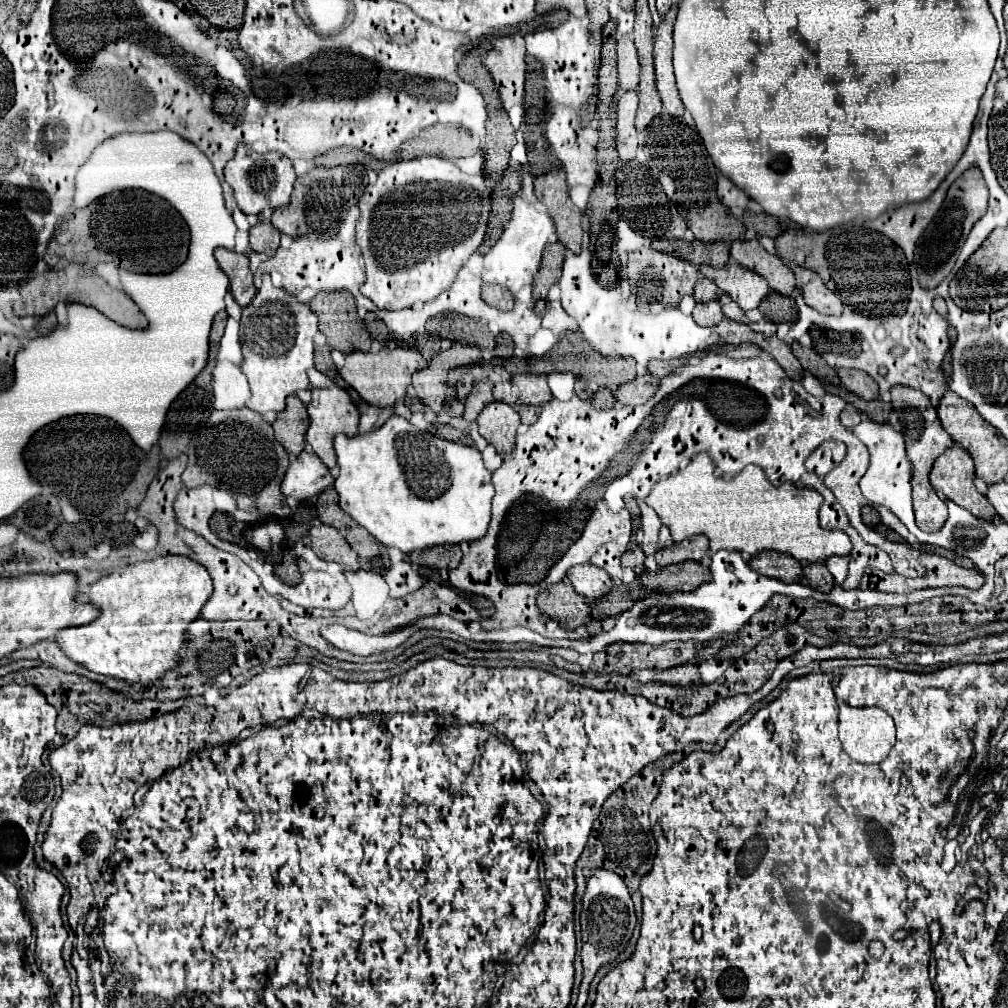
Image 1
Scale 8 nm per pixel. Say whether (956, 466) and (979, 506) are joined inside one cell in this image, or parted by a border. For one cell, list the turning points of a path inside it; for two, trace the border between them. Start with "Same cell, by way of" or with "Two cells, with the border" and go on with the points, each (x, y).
Same cell, by way of (966, 486)

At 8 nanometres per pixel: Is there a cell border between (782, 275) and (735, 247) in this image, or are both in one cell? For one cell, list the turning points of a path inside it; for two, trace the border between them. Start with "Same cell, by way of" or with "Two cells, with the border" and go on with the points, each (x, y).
Same cell, by way of (758, 261)

